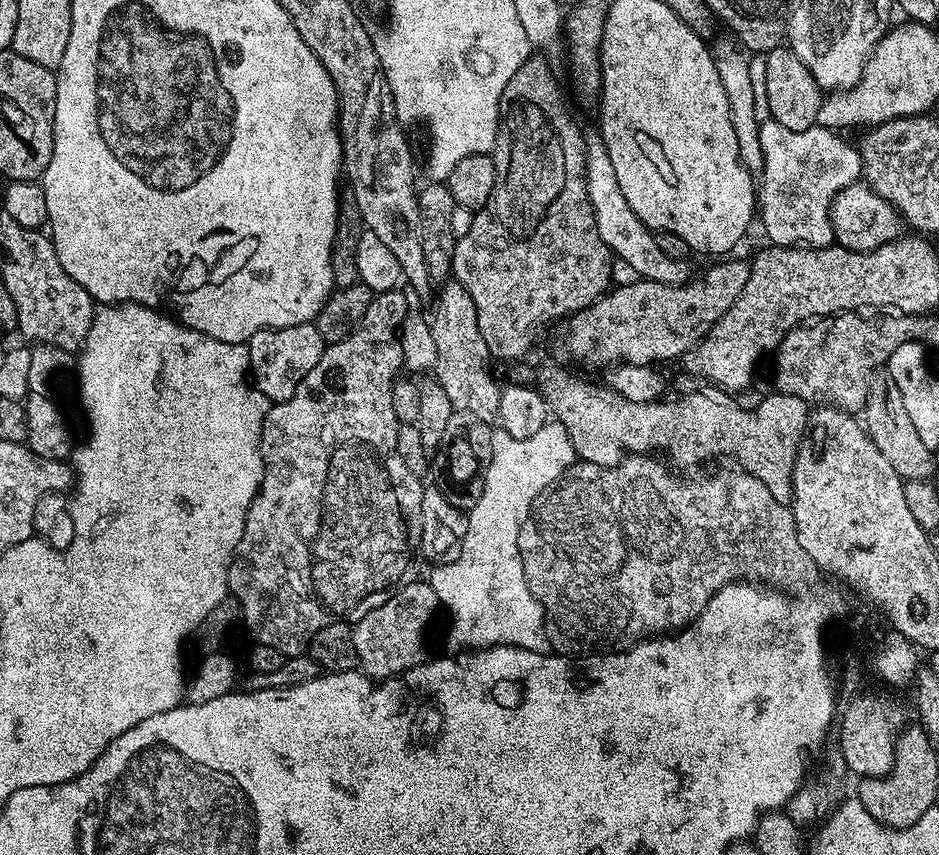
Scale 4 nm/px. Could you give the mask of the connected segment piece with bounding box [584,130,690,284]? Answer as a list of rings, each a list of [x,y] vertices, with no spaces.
[[[592,130],[592,133],[589,131],[584,138],[584,181],[598,234],[602,234],[602,240],[606,242],[613,257],[630,262],[638,276],[646,280],[657,280],[663,284],[683,284],[689,279],[690,271],[688,272],[687,266],[682,261],[667,256],[663,246],[655,240],[657,237],[653,229],[643,224],[638,214],[634,214],[634,210],[630,210],[630,202],[626,202],[618,180],[614,178],[610,154],[596,130]]]

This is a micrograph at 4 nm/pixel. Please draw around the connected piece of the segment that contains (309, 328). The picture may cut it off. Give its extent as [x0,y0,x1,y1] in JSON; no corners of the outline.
[246,323,326,404]

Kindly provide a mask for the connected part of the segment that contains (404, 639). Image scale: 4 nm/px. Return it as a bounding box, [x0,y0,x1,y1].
[352,582,441,682]

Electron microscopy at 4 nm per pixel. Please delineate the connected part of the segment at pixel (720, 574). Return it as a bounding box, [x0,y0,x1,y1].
[518,454,814,658]

